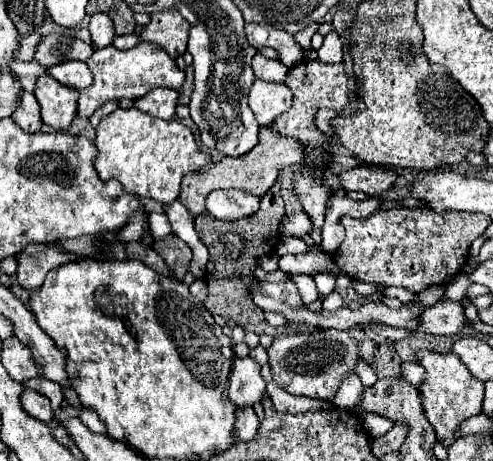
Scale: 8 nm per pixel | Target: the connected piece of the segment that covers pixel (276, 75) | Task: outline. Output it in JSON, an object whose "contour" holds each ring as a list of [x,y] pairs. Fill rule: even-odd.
{"contour":[[[262,54],[254,56],[252,70],[254,70],[254,76],[264,82],[284,82],[288,74],[288,68],[280,60],[270,60]]]}

